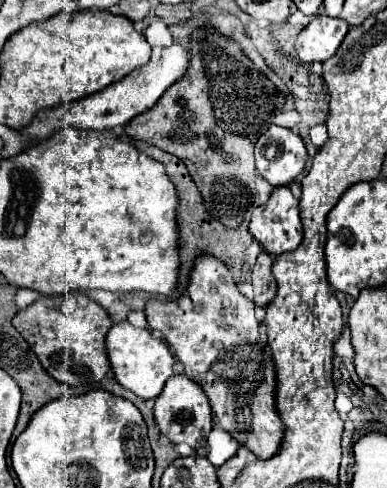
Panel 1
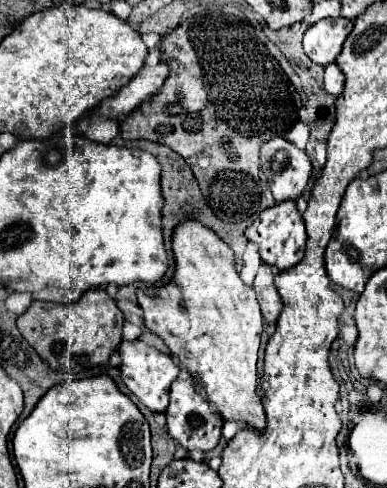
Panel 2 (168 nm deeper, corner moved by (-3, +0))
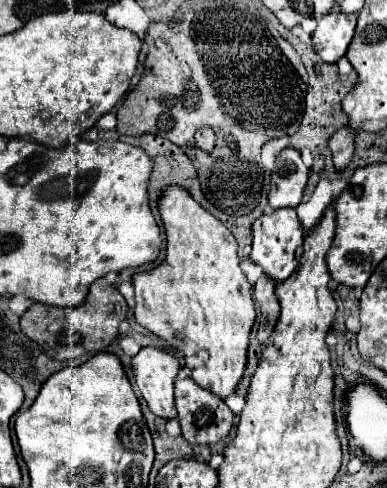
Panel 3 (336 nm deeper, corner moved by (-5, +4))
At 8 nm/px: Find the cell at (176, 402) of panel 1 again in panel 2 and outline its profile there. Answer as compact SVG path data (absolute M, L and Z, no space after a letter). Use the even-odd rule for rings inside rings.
M176 379L170 387L170 407L166 411L166 419L168 419L168 433L174 437L174 441L178 441L182 447L186 447L188 451L192 449L200 449L200 451L210 451L218 445L220 435L222 435L222 419L218 419L214 415L214 411L210 409L210 403L206 401L206 397L202 397L192 381L180 381Z

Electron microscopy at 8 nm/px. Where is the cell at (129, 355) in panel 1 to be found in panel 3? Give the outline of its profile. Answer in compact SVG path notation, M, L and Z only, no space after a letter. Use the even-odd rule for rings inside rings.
M144 347L138 351L138 355L132 357L136 385L150 411L162 419L176 417L174 379L178 369L178 359L156 347Z

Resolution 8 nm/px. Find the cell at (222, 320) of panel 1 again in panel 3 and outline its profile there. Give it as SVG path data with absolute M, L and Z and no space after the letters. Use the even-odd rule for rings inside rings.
M172 185L164 191L160 199L160 215L166 227L166 259L152 271L136 273L132 277L136 289L136 321L152 331L154 335L166 339L172 347L184 353L186 367L192 371L192 379L226 399L232 395L246 371L248 359L248 345L250 345L250 331L256 321L256 305L252 297L252 285L248 283L246 275L240 269L238 253L236 253L236 239L234 235L206 209L202 209L188 191L178 185Z

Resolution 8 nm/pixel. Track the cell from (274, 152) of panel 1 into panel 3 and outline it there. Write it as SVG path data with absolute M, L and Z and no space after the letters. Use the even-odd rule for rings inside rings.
M284 147L276 155L276 165L272 171L272 189L268 193L272 209L296 207L302 201L308 177L310 169L300 159L300 153L294 147Z

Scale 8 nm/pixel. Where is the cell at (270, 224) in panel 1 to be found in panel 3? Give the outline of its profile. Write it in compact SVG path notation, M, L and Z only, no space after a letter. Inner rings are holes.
M274 209L272 213L264 213L252 225L252 261L258 263L266 275L274 281L288 279L302 259L302 243L304 243L304 227L294 209Z

